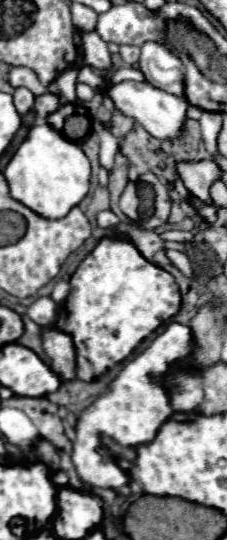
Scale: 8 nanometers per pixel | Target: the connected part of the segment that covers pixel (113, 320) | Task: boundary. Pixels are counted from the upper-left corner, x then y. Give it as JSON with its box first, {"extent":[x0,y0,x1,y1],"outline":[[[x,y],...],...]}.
{"extent":[58,239,180,381],"outline":[[[100,239],[100,243],[88,253],[88,257],[78,265],[76,273],[70,277],[70,285],[72,291],[62,307],[64,321],[62,325],[58,325],[58,329],[66,331],[74,341],[76,369],[78,379],[82,381],[94,381],[100,375],[104,375],[106,369],[126,359],[144,337],[156,331],[180,309],[180,291],[174,277],[158,265],[146,261],[132,243],[120,239]]]}

